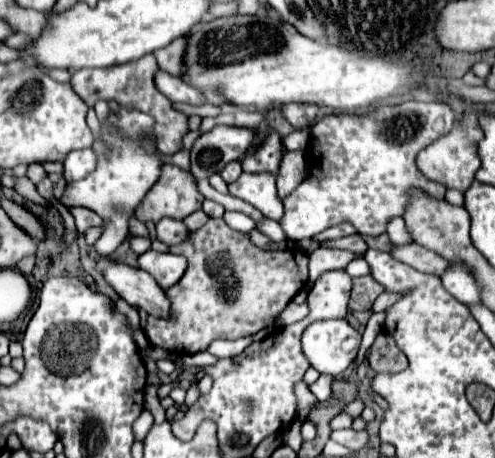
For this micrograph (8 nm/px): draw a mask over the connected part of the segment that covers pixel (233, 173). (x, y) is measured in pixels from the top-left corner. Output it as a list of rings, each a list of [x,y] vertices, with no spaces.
[[[232,161],[232,163],[228,163],[228,165],[220,171],[220,175],[222,175],[222,179],[224,179],[226,183],[234,183],[234,181],[240,177],[240,173],[242,173],[240,161]]]

